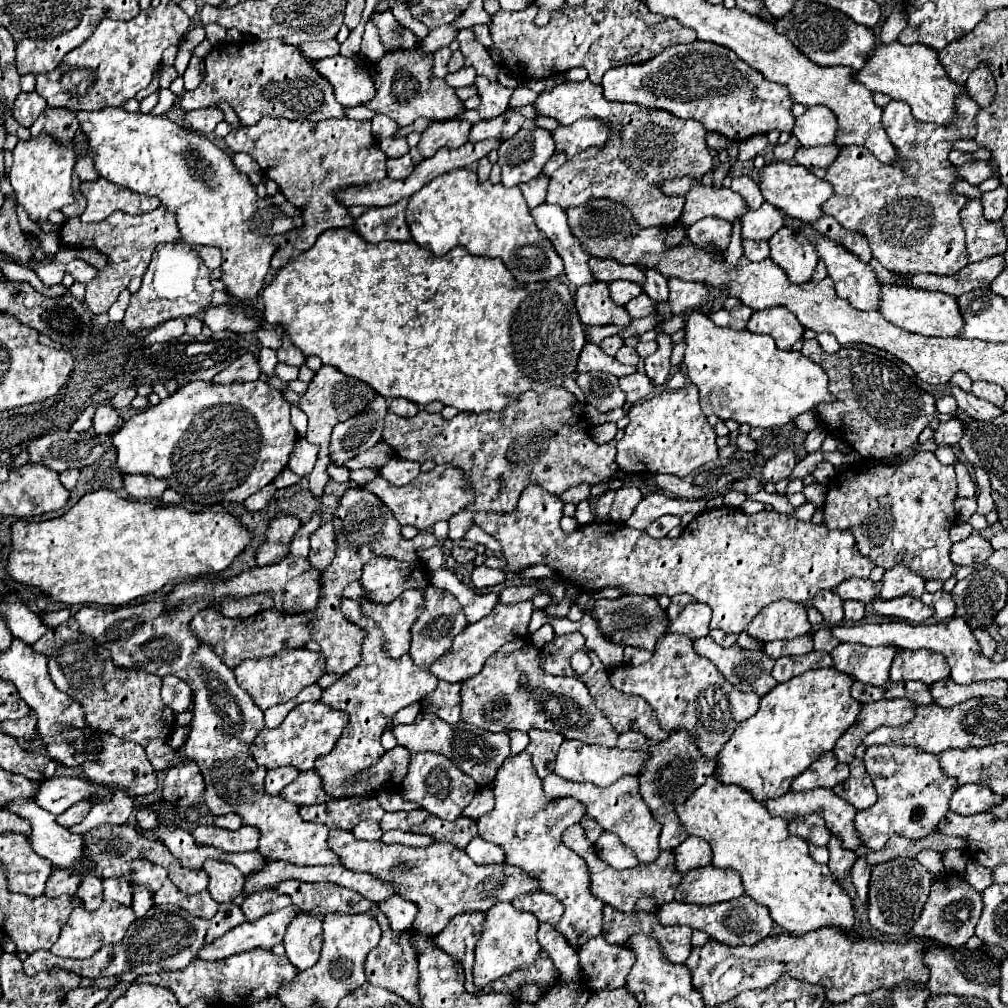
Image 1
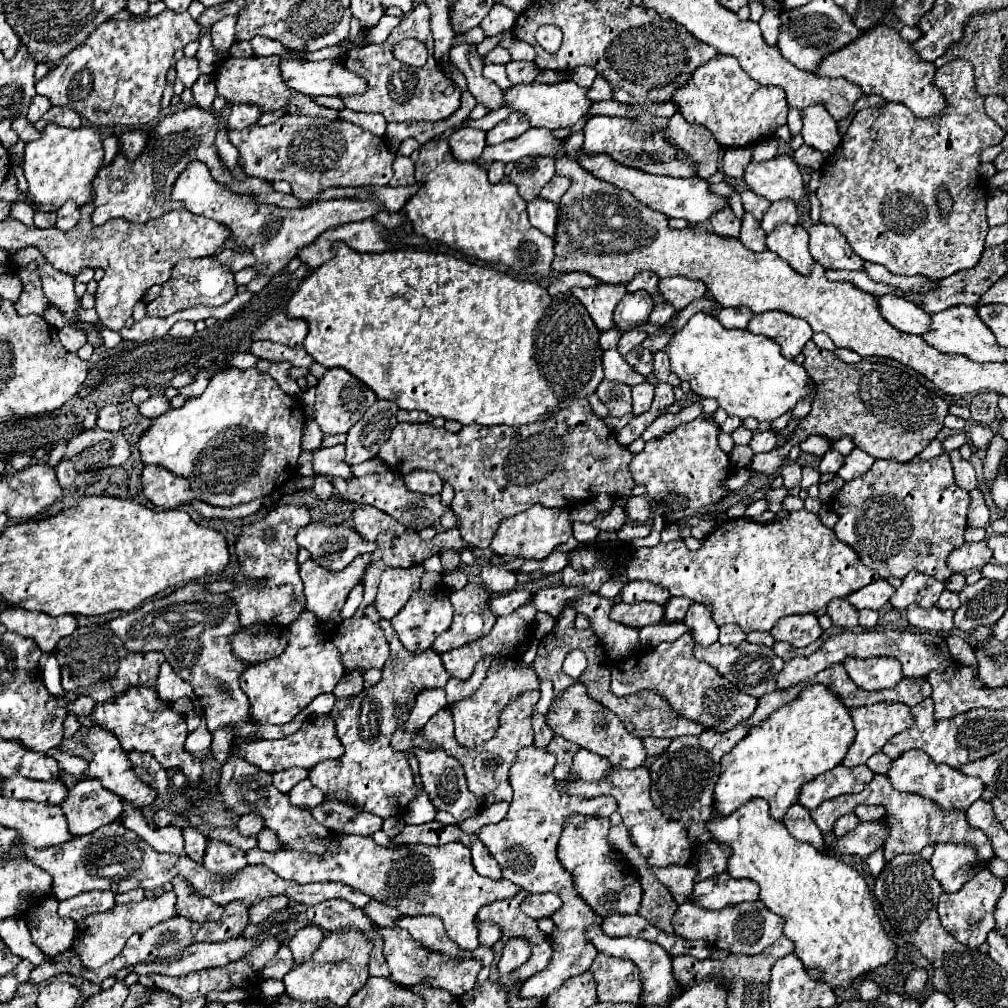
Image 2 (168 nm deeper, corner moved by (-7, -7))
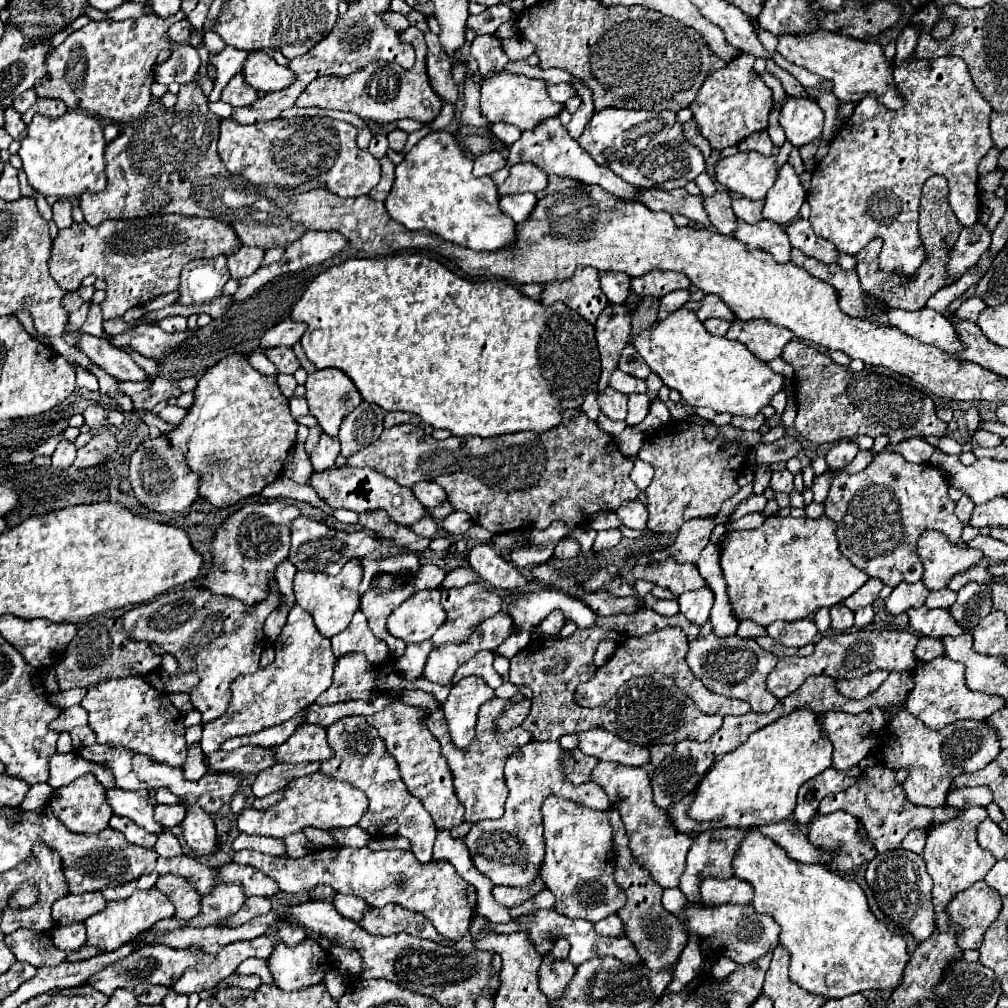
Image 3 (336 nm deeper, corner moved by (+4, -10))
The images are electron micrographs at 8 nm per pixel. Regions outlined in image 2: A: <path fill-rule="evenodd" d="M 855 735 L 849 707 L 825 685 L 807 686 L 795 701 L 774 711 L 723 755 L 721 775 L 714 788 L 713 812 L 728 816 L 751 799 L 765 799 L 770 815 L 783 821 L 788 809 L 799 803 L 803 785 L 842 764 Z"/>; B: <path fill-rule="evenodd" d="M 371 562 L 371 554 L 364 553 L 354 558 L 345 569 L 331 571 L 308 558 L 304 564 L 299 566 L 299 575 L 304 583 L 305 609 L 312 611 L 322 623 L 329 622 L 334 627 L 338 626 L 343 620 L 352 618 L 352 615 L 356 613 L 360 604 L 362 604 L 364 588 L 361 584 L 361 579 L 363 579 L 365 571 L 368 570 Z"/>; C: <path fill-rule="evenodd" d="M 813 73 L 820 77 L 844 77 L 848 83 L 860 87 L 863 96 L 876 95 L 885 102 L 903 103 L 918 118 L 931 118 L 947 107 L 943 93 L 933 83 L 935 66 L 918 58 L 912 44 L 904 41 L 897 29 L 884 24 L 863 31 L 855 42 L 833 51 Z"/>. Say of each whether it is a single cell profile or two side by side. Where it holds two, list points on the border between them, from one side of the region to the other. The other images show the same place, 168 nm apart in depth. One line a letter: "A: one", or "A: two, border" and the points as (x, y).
A: one
B: two, border (360, 584), (349, 593), (343, 603), (340, 612), (340, 616), (343, 619)
C: one

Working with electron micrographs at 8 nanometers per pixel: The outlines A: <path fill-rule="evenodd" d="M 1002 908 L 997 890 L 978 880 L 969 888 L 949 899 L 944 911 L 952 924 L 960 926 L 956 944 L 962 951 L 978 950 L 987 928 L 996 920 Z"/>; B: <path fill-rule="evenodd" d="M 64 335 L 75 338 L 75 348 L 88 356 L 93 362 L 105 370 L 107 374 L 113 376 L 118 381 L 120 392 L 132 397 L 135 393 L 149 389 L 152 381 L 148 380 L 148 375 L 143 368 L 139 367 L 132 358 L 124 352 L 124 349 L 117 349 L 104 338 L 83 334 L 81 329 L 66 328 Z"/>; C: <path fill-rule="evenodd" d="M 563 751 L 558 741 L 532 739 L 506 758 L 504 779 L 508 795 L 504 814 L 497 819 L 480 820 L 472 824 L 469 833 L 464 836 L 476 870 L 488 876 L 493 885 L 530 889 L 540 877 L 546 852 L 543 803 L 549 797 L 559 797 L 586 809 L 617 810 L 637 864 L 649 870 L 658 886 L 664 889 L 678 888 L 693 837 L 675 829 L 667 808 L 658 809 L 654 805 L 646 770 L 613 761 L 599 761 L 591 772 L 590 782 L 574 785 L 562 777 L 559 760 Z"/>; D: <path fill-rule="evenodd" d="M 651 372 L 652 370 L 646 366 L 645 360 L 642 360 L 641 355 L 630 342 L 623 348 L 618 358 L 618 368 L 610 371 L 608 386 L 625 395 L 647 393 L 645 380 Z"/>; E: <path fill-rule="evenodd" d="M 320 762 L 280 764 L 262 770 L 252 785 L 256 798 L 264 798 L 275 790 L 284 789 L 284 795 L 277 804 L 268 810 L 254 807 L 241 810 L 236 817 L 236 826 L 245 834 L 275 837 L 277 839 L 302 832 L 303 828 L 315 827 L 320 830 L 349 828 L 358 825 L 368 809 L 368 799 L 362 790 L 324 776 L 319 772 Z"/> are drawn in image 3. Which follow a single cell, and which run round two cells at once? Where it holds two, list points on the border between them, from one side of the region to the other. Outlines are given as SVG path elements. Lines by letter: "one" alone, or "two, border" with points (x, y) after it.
A: one
B: two, border (147, 379), (140, 381), (132, 379), (118, 381)
C: two, border (590, 782), (596, 783), (603, 790), (612, 808)
D: two, border (618, 368), (631, 375), (644, 380)
E: two, border (318, 771), (297, 777), (283, 788)

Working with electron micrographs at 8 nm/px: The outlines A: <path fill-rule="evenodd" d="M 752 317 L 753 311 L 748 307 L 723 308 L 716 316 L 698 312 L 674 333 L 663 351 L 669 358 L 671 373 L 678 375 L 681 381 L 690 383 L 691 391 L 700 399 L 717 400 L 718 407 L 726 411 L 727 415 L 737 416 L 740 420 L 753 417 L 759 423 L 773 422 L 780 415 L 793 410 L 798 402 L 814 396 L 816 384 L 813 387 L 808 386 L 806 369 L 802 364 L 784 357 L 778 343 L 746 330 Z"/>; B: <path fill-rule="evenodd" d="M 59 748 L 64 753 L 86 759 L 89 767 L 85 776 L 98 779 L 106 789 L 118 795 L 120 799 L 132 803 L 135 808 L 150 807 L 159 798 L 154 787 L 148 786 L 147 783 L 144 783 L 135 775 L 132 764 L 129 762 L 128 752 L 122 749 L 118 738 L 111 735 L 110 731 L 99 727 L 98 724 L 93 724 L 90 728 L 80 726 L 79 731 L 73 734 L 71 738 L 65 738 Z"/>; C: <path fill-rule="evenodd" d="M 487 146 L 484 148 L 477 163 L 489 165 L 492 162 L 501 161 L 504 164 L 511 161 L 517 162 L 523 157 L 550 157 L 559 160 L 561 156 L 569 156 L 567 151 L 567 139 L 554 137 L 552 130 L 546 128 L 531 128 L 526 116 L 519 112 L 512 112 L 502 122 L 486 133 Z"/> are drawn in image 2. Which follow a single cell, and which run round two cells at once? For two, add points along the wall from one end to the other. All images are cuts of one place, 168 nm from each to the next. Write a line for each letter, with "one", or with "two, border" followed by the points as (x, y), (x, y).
A: two, border (714, 318), (728, 328), (745, 329)
B: one
C: two, border (530, 128), (513, 138), (487, 145)

